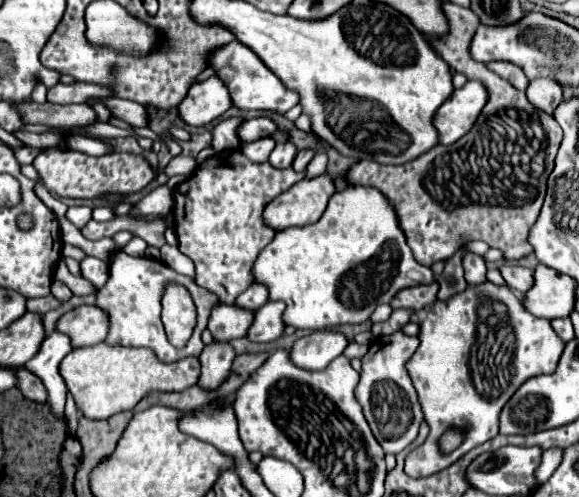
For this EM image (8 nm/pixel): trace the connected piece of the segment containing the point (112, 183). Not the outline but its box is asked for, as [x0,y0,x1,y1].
[34,149,152,199]

